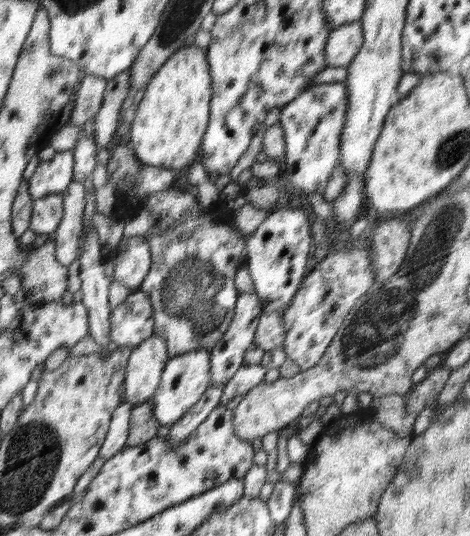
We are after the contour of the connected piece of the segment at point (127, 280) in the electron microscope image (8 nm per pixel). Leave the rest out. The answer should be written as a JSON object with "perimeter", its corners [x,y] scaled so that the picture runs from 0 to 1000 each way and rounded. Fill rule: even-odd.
{"perimeter":[[[289,448],[285,459],[277,453],[264,459],[243,483],[240,515],[255,530],[274,541],[294,541],[319,504],[319,459],[306,448]]]}

